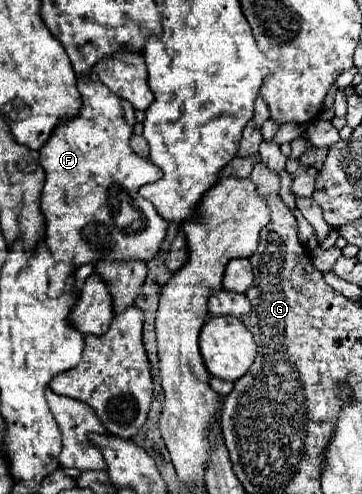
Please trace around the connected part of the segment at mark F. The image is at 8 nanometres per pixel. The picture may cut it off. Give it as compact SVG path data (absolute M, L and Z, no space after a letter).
M78 77L78 91L82 95L82 109L80 109L80 115L68 123L64 123L62 127L58 127L52 137L48 139L48 143L40 149L40 165L44 167L46 171L46 183L44 183L44 189L42 189L42 199L40 199L40 209L46 217L46 245L54 257L54 275L50 275L50 287L48 287L48 297L60 297L62 291L64 291L64 283L66 283L66 277L72 277L74 275L74 269L86 265L86 263L96 263L100 259L104 261L144 261L144 263L150 263L158 253L160 253L160 247L162 247L162 241L166 237L166 231L168 231L168 223L156 213L154 205L150 201L146 201L144 197L138 197L138 189L146 183L154 183L162 177L162 171L148 159L142 159L140 155L136 155L132 149L130 149L130 137L134 135L134 125L136 125L136 115L134 115L134 109L132 105L128 105L128 101L124 101L122 97L116 97L108 87L100 85L98 83L90 83L82 77Z

